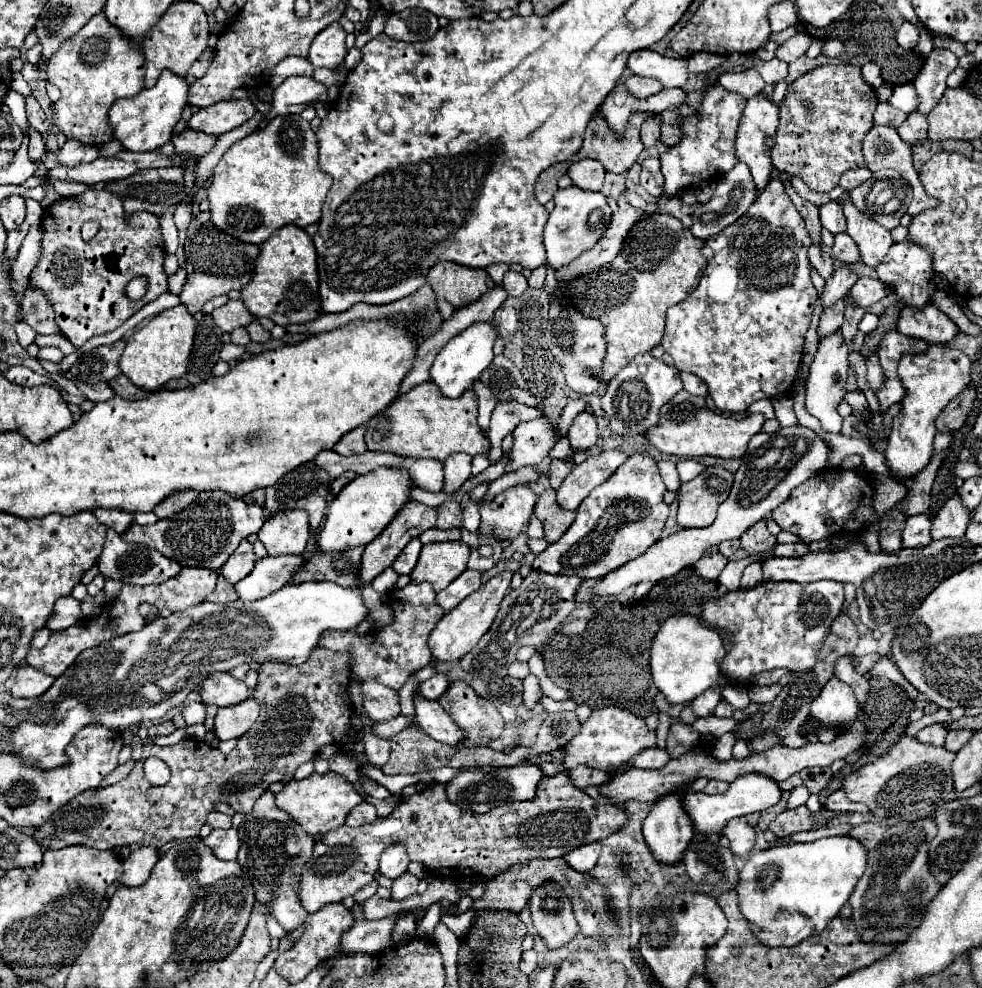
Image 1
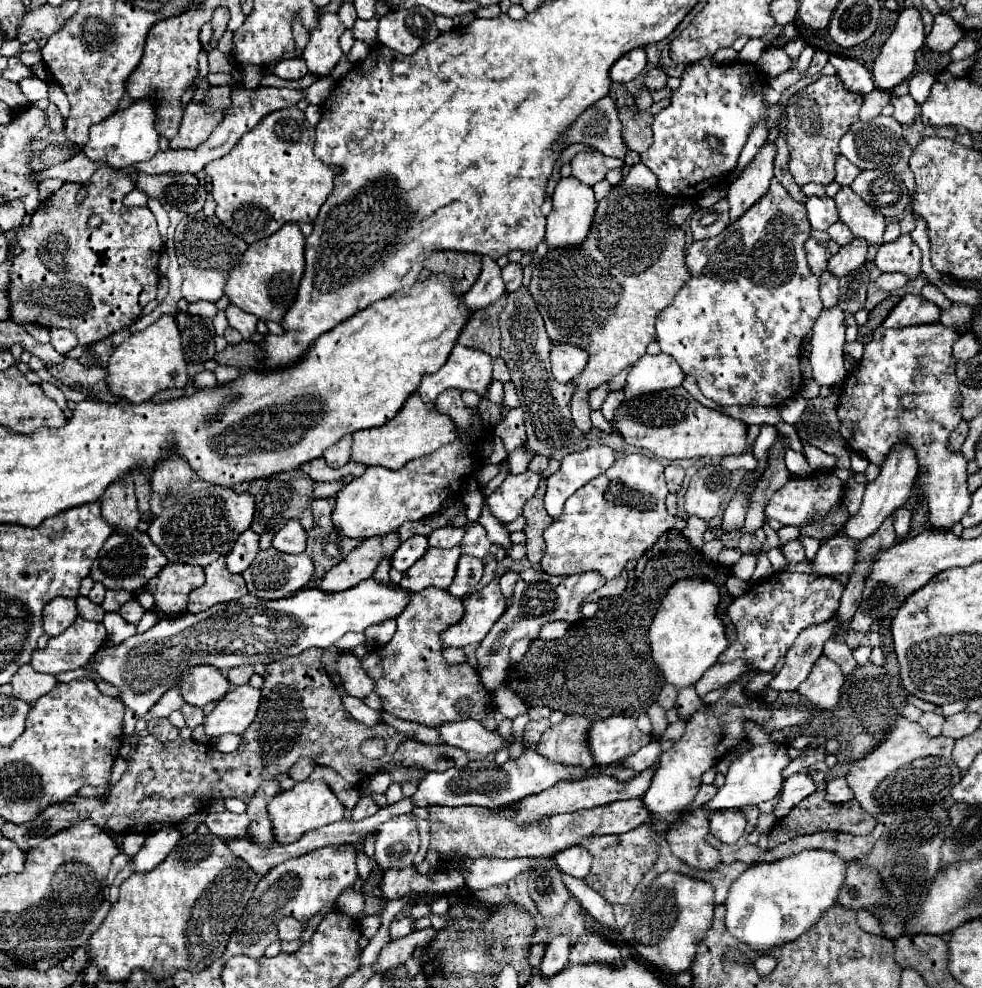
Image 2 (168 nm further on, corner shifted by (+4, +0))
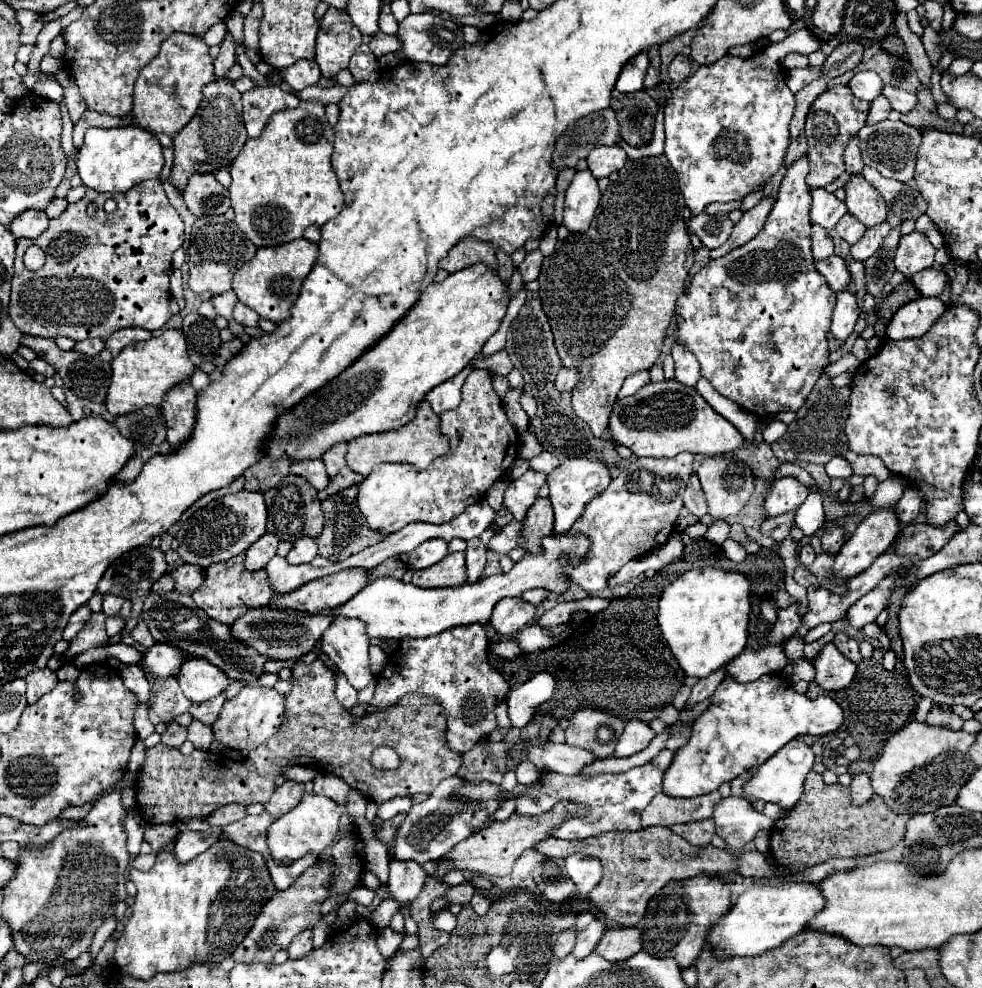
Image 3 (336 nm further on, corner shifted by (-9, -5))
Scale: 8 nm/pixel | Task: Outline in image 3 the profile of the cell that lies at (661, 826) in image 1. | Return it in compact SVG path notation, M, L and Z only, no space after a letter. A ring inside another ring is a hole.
M766 674L750 684L740 684L732 680L732 676L726 676L716 688L716 692L712 694L710 706L692 722L692 734L688 744L676 752L670 768L664 772L662 792L676 798L692 798L692 796L708 794L712 790L718 790L720 784L730 782L742 772L750 770L752 766L764 764L772 754L776 754L782 746L786 746L796 736L800 734L824 736L836 732L842 726L842 722L844 722L842 708L838 706L836 700L832 700L828 694L810 700L808 696L794 692L790 680L784 674Z

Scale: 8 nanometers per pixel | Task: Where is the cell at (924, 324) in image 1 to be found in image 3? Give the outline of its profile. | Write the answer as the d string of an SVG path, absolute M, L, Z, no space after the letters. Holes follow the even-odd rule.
M916 298L898 308L896 316L888 322L886 336L892 340L906 340L924 336L938 316L946 310L940 298Z

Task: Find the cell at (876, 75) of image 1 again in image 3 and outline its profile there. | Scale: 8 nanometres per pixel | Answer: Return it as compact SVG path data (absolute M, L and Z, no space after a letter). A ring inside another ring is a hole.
M856 72L850 80L850 90L854 92L854 96L858 96L860 100L872 102L876 96L880 96L880 88L882 88L882 78L876 72Z

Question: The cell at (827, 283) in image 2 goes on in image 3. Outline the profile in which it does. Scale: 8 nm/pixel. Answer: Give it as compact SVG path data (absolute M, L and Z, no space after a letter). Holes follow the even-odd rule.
M838 254L828 256L828 260L814 260L814 266L828 280L828 284L834 292L840 292L840 290L848 288L850 272L848 272L844 260Z

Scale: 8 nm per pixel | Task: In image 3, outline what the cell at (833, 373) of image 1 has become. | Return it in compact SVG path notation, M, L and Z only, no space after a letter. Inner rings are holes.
M852 290L838 292L838 302L832 316L832 334L836 340L846 340L850 332L854 330L854 324L858 320L858 306L856 296Z

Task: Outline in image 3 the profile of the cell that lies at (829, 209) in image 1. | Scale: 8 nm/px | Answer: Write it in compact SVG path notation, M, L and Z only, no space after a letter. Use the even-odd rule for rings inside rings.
M812 188L810 194L812 194L810 220L826 230L832 230L834 224L848 212L846 204L824 188Z

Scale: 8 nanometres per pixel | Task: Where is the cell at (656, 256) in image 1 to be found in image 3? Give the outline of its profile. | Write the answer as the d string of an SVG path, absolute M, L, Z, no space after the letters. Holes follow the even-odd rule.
M664 154L626 160L618 172L618 180L602 192L600 208L596 208L588 232L570 232L564 240L556 242L554 254L542 262L538 294L550 320L556 350L562 366L580 372L580 382L572 390L572 408L598 438L608 428L610 410L622 382L630 374L652 368L660 358L676 298L684 292L684 280L694 264L694 248L680 214L682 210L684 200L676 172L672 172Z

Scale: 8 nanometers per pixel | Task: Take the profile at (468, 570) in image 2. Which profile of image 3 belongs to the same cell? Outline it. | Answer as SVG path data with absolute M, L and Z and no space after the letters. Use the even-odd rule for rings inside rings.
M480 538L470 540L466 548L466 568L468 568L468 584L474 584L480 580L482 570L486 564L486 546Z

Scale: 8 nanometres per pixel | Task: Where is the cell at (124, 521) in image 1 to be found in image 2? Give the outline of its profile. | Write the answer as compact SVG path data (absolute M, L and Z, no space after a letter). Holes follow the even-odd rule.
M121 479L105 491L101 499L101 513L103 519L115 527L115 533L127 533L137 527L141 515L131 479Z

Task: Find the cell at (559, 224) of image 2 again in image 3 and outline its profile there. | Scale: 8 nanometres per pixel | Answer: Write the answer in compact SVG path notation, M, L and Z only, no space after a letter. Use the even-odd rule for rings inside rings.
M580 170L574 174L564 200L564 226L570 232L588 230L594 212L600 202L600 190L596 178L588 170Z

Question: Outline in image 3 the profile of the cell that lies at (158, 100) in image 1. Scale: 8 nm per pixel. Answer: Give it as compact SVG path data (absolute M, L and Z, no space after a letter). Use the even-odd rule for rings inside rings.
M126 126L126 128L88 128L84 144L78 152L78 174L86 188L96 192L128 192L144 180L154 180L160 176L164 166L162 146L156 136L148 130Z

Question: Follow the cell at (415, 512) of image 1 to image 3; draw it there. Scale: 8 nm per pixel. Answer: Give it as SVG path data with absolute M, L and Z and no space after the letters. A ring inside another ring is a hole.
M362 568L342 570L332 576L312 580L304 584L304 588L296 588L296 592L288 592L284 596L272 596L268 608L278 608L278 610L292 608L292 610L318 614L322 610L332 610L346 604L366 584L368 584L366 570Z

